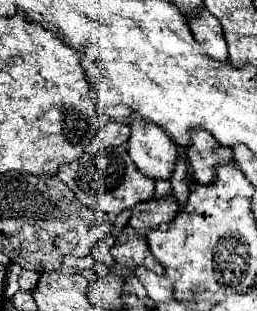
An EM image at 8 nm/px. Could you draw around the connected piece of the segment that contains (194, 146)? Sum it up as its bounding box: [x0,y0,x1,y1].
[187,129,233,185]

